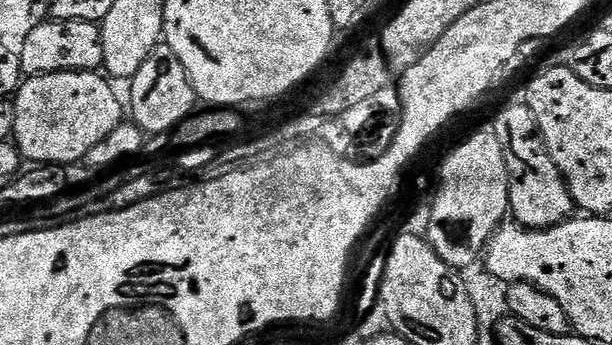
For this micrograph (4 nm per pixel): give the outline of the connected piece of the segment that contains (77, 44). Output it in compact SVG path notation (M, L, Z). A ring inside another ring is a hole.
M86 20L37 21L34 32L26 36L26 45L20 53L20 73L24 76L57 74L58 72L96 72L103 67L102 36L97 23Z

